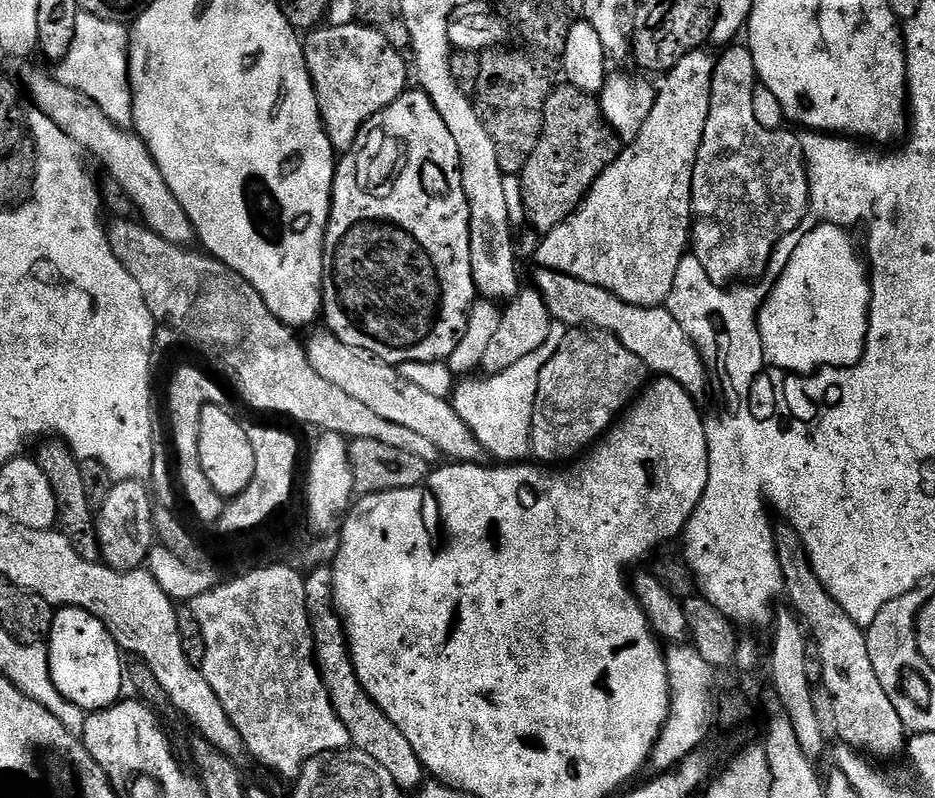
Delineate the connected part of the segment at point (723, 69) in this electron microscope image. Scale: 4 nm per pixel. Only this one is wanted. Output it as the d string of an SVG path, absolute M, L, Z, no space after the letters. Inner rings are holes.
M747 46L728 48L719 53L716 69L712 75L712 93L710 94L710 114L706 118L706 130L702 134L702 146L698 150L698 158L692 175L692 234L690 252L693 256L703 258L704 269L712 282L721 286L732 286L737 282L756 282L768 268L776 243L794 231L808 213L808 167L804 165L804 151L800 149L800 136L792 132L767 132L760 128L760 120L756 117L756 67L752 52Z

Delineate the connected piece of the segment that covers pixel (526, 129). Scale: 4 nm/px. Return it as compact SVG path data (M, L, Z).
M488 50L483 53L484 56L480 60L480 73L476 76L476 92L474 91L474 103L476 105L476 113L478 118L482 118L482 126L486 126L486 134L490 134L490 142L494 142L494 150L498 154L498 162L500 163L500 168L504 171L505 177L512 178L512 175L523 173L524 164L528 159L534 154L534 148L539 142L539 136L542 134L543 130L543 108L544 103L547 100L547 96L550 91L550 83L539 72L538 69L532 65L532 60L524 52L496 52L500 50Z

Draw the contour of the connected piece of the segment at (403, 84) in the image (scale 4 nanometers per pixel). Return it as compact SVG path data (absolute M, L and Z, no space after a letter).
M363 22L317 27L303 37L302 43L326 134L337 153L351 152L364 123L386 110L409 87L409 61L407 64L405 53L386 42L377 28Z

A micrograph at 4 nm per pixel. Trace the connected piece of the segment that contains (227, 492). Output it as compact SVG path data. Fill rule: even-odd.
M207 403L200 410L198 431L194 439L194 455L202 462L202 471L210 486L218 490L218 494L225 498L233 498L251 485L256 475L255 452L248 436L248 428L240 425L223 404Z

